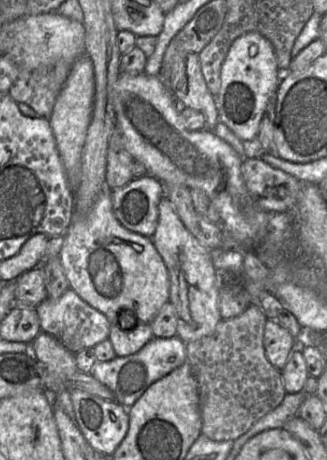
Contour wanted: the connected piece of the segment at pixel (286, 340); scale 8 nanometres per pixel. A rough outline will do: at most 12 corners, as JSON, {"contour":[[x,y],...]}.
{"contour":[[267,319],[263,346],[269,362],[282,370],[298,341]]}

